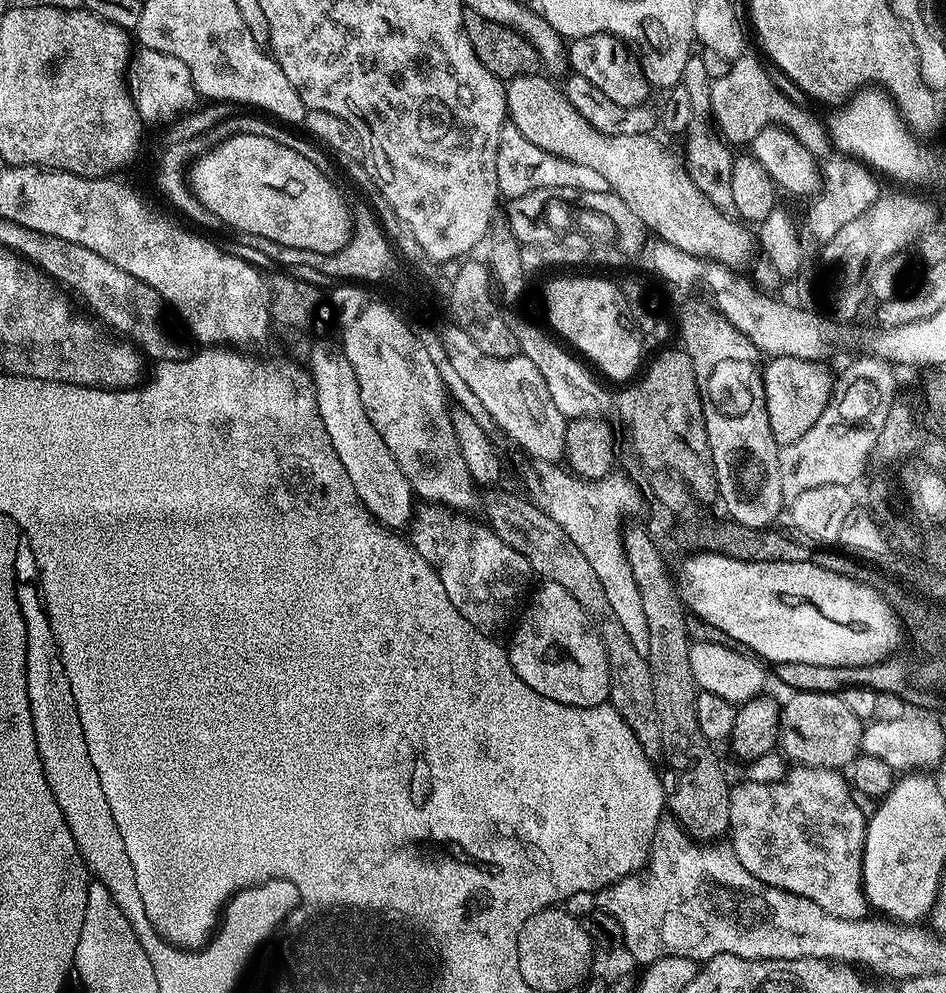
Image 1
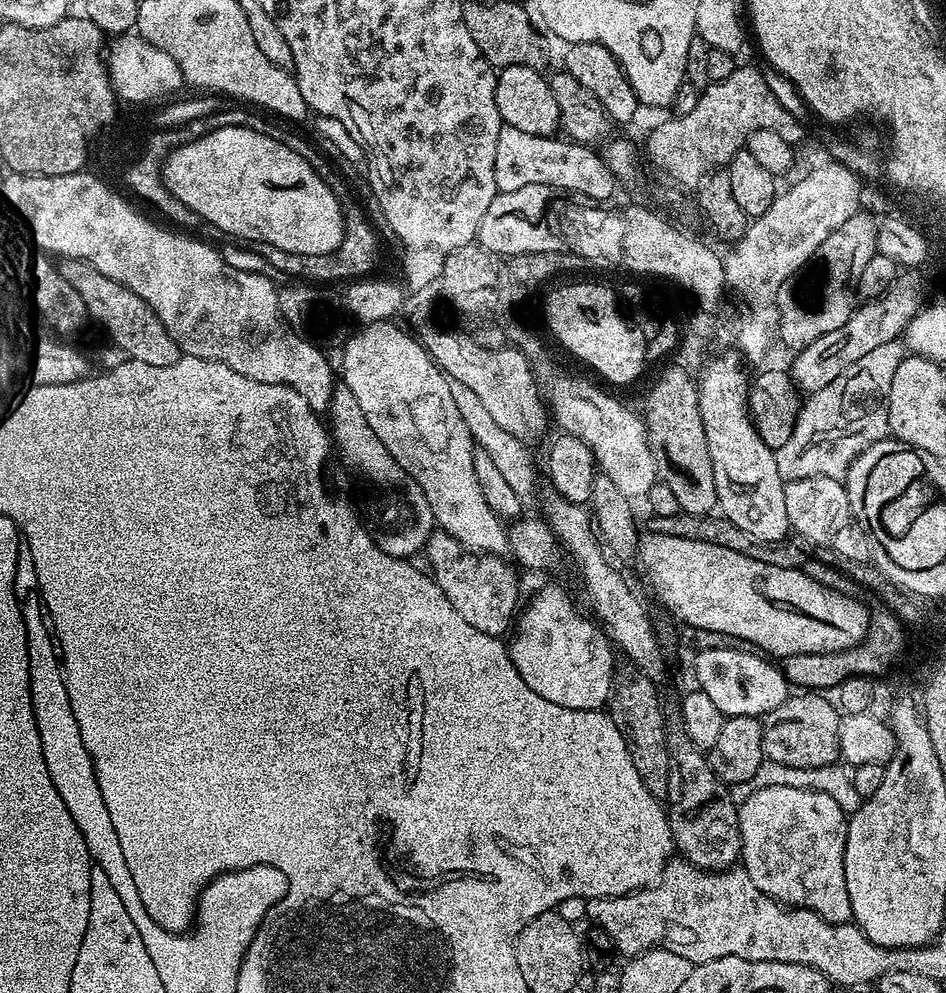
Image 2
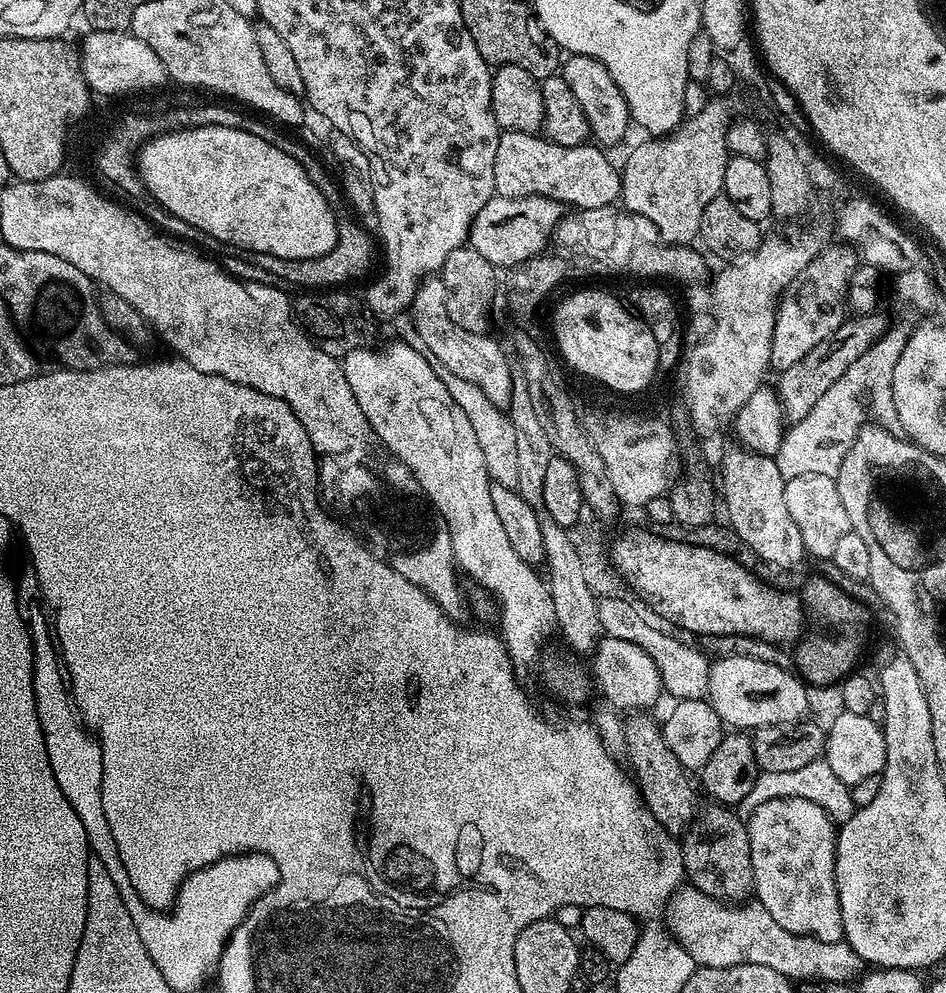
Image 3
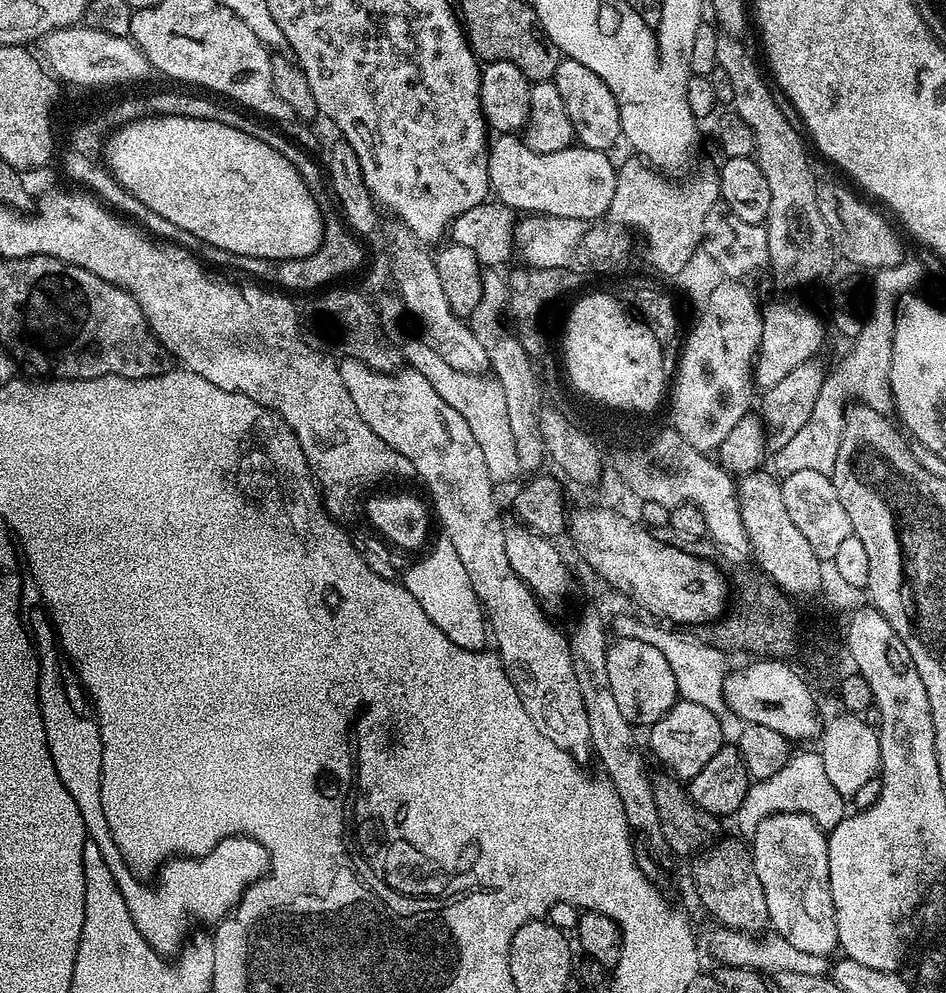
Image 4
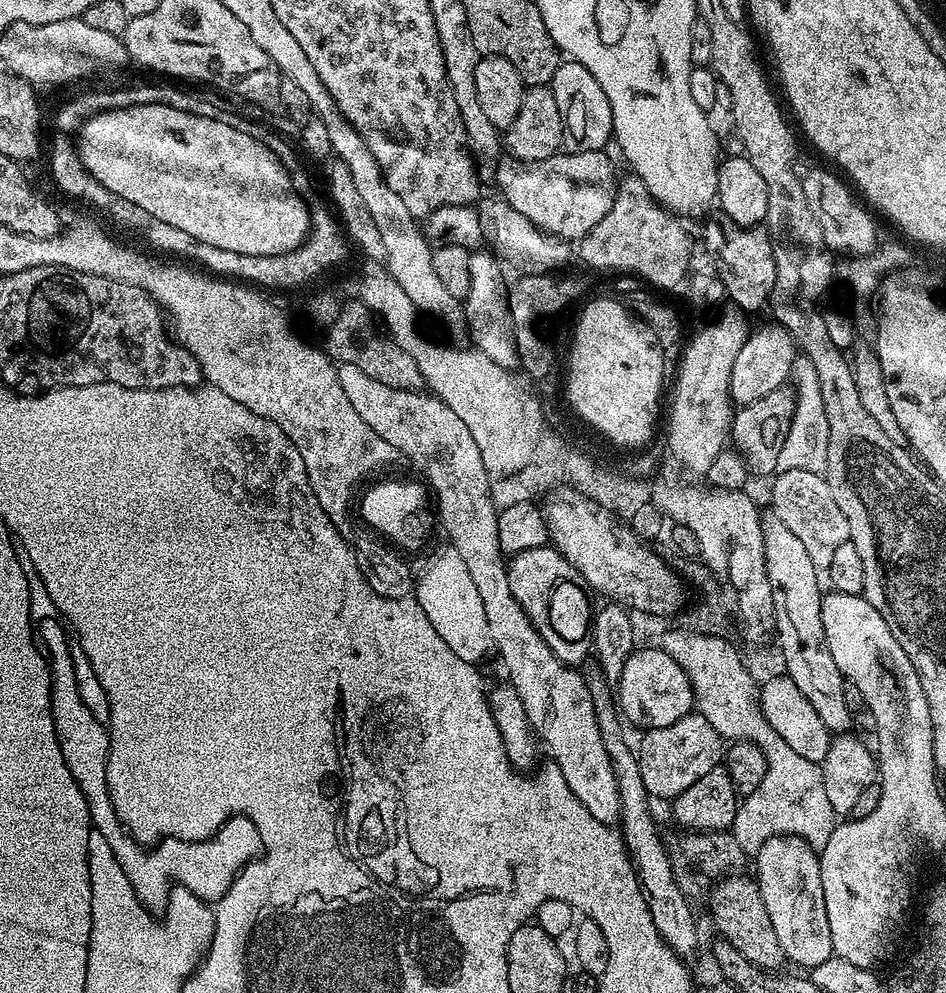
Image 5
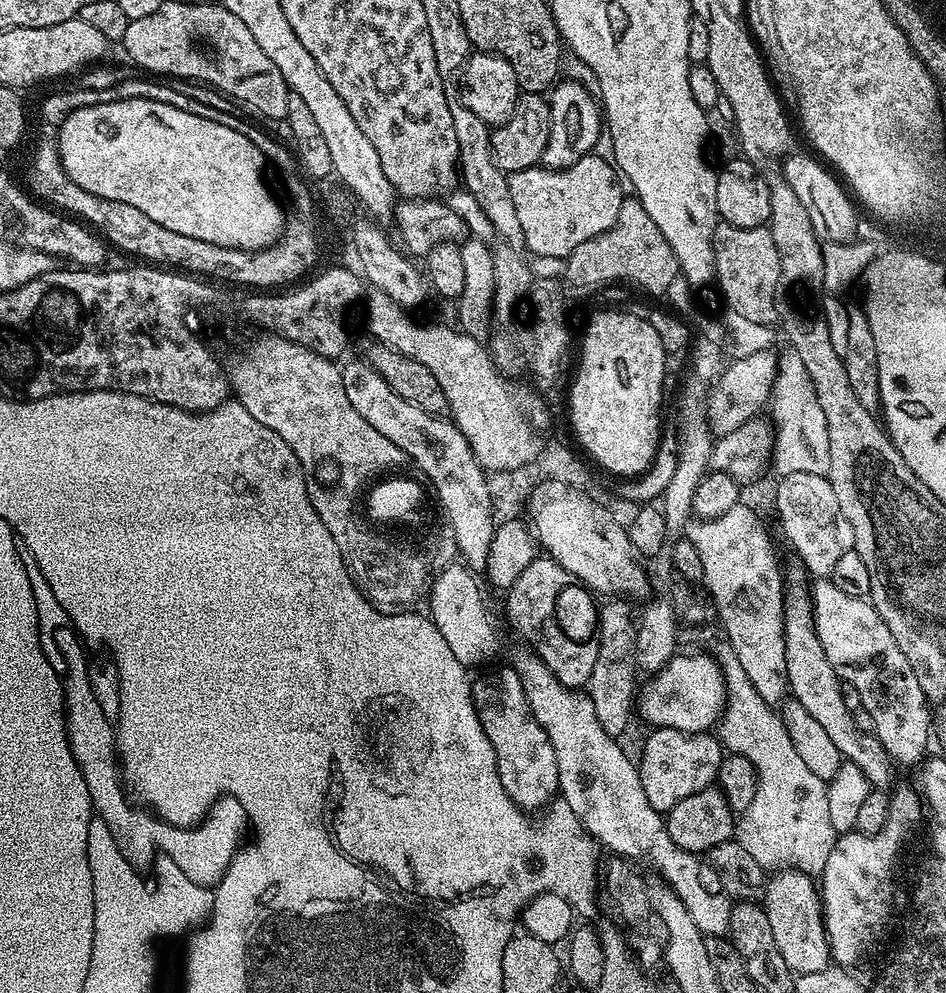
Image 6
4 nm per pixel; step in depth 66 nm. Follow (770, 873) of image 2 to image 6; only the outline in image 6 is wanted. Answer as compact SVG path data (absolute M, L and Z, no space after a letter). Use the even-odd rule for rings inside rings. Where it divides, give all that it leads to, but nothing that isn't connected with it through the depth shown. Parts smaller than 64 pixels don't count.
M781 868L767 877L762 892L762 907L770 918L774 942L786 958L786 966L793 974L814 974L829 967L828 935L824 929L824 910L818 884L807 872L797 868Z

